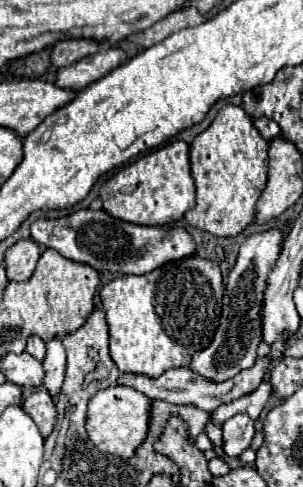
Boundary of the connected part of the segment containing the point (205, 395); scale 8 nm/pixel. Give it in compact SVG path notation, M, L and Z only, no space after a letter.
M262 357L256 361L254 367L246 369L246 371L240 371L236 377L224 381L224 383L216 383L216 381L210 381L206 377L202 377L200 373L188 369L188 367L180 367L180 369L170 369L166 373L162 373L160 377L144 377L144 375L136 375L136 373L122 373L118 377L118 385L128 385L128 387L134 387L136 391L148 395L150 399L164 399L168 403L176 403L176 405L194 405L198 409L204 409L204 411L212 411L216 409L216 405L222 405L222 403L228 403L228 401L234 401L238 397L244 397L248 393L252 393L264 379L264 373L268 371L270 367L270 361L268 357Z

